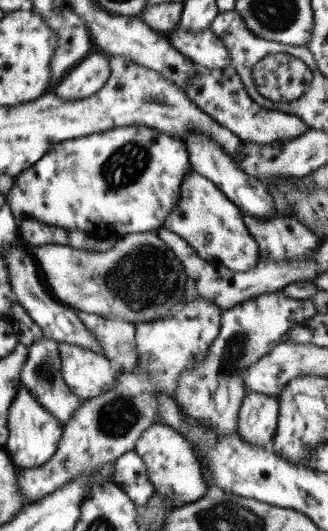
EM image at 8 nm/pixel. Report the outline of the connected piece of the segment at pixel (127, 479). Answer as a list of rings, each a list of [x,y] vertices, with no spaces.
[[[134,450],[122,454],[114,462],[112,481],[124,490],[136,507],[144,506],[155,492],[148,466]]]

